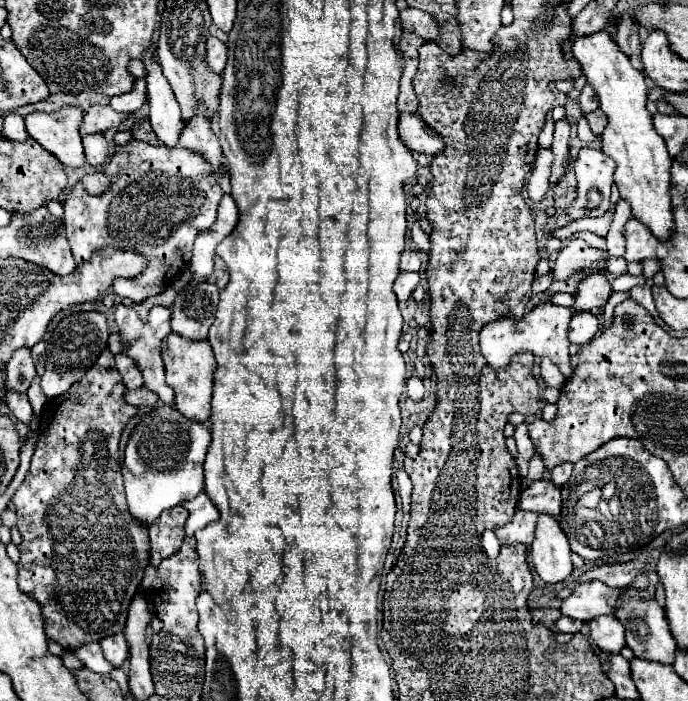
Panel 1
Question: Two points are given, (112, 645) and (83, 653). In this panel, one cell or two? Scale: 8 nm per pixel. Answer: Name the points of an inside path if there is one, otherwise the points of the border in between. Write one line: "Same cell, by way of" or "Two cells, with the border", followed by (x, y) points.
Two cells, with the border (99, 641), (104, 656), (106, 657), (106, 660), (120, 667)

